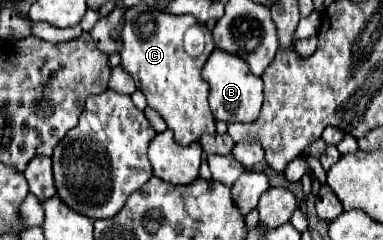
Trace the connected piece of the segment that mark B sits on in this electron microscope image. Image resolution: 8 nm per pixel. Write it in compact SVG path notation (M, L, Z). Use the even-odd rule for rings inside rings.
M214 50L202 68L202 78L210 86L208 102L216 120L222 122L254 122L262 108L262 78L254 76L248 64L224 50Z

